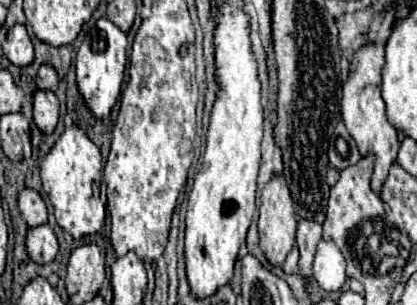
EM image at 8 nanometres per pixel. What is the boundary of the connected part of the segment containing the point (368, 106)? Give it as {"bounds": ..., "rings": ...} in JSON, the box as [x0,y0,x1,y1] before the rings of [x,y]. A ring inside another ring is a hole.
{"bounds":[342,44,398,194],"rings":[[[366,44],[354,54],[350,64],[350,76],[342,88],[342,120],[358,144],[360,156],[374,156],[374,174],[370,186],[376,194],[382,194],[384,180],[390,172],[390,166],[396,162],[398,154],[398,132],[386,120],[386,106],[380,96],[382,86],[382,68],[384,68],[384,46],[380,44]]]}

